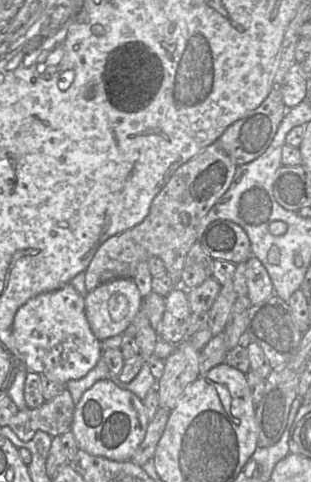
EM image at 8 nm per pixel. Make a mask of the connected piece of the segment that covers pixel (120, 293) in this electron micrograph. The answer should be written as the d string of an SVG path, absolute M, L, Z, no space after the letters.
M116 278L107 281L84 296L86 316L99 341L121 335L140 312L144 297L132 278Z

